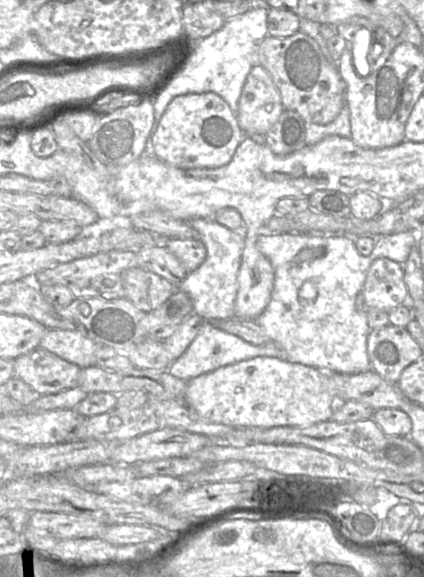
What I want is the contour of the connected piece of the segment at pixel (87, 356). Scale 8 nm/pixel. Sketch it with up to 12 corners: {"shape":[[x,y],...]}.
{"shape":[[47,329],[40,348],[83,369],[100,346],[76,331]]}

